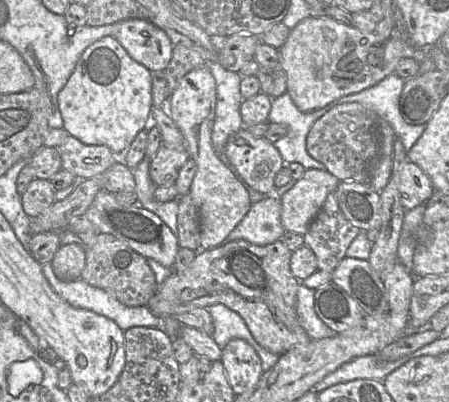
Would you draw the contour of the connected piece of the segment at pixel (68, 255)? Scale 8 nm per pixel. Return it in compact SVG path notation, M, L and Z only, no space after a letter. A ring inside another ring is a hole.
M60 245L50 264L56 277L63 282L81 278L85 267L85 252L82 245Z

